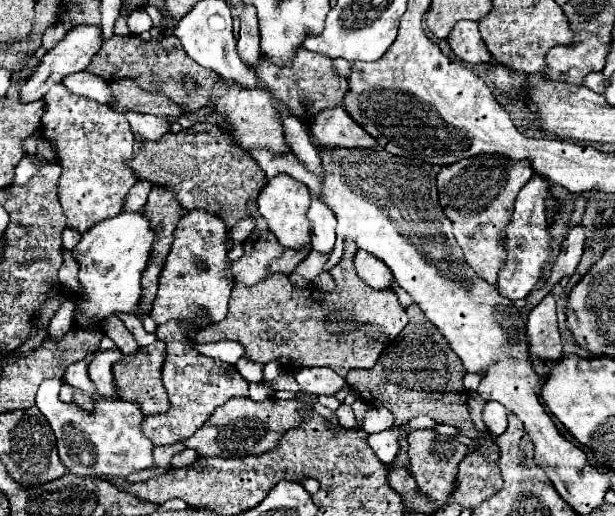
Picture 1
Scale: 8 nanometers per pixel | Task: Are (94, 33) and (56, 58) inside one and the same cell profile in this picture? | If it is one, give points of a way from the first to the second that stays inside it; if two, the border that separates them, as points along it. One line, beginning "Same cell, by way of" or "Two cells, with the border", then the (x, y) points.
Same cell, by way of (77, 41), (66, 55)

